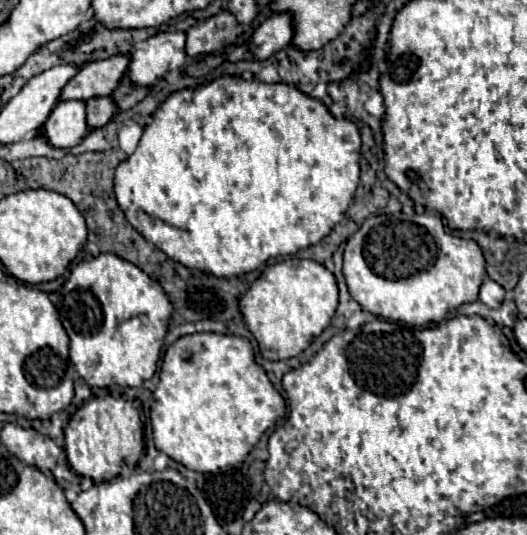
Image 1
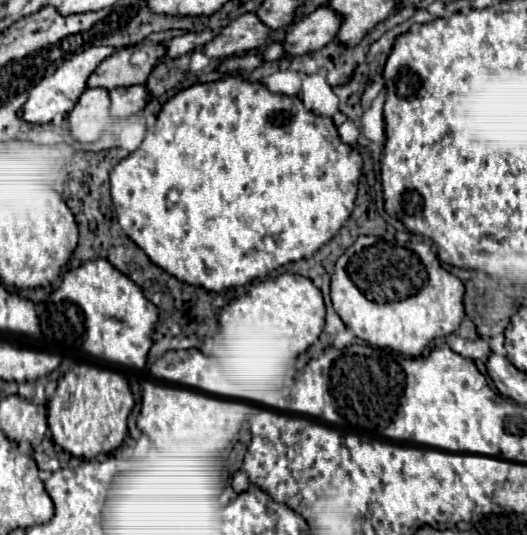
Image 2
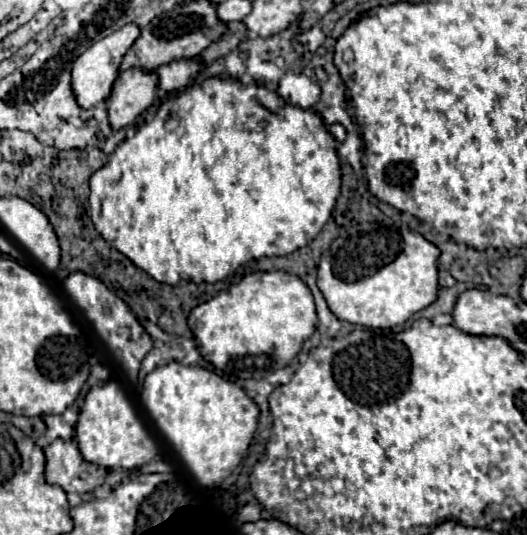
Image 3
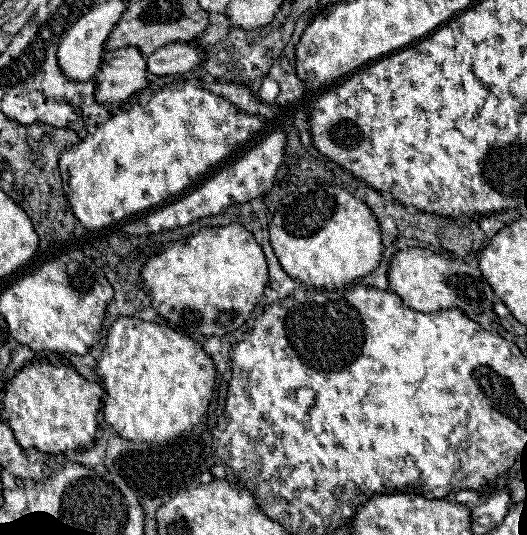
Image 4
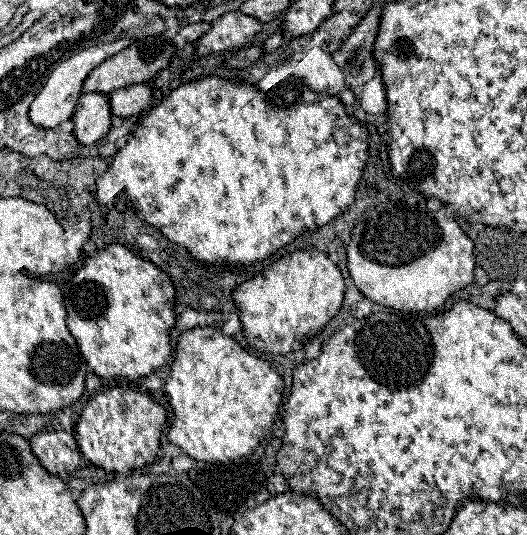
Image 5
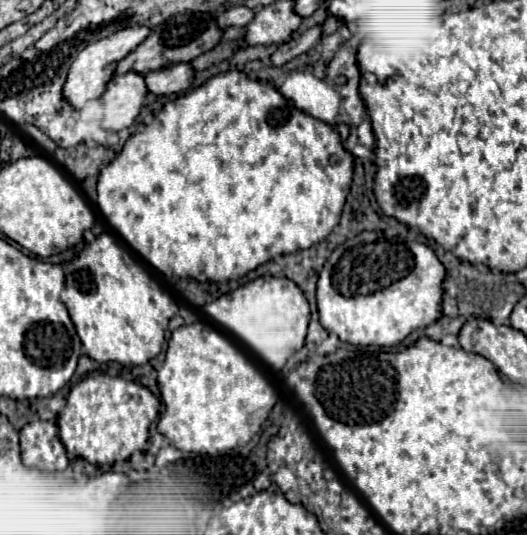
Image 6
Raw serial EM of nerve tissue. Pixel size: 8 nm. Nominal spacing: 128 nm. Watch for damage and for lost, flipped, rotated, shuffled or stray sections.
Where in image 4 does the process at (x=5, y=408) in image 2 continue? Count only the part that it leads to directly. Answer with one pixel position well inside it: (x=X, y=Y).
(x=27, y=464)

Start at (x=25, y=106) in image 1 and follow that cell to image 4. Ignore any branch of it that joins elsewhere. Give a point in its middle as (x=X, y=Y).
(x=79, y=57)

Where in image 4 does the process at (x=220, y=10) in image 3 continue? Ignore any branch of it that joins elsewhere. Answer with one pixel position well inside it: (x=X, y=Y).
(x=217, y=0)

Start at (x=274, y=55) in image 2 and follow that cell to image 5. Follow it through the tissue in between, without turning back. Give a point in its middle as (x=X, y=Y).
(x=278, y=40)

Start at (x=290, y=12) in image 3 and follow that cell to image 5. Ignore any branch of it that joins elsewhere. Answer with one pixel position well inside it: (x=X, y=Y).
(x=234, y=30)

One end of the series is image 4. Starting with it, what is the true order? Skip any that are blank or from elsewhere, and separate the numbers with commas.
4, 3, 6, 5, 2, 1

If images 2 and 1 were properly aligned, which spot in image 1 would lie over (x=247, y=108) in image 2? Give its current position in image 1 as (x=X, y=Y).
(x=240, y=98)

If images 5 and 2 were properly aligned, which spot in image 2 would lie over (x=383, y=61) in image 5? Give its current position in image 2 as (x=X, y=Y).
(x=381, y=89)

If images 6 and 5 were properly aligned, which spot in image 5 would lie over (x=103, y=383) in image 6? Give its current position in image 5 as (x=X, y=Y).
(x=112, y=397)

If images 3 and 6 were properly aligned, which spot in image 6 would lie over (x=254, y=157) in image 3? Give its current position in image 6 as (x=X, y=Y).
(x=266, y=156)

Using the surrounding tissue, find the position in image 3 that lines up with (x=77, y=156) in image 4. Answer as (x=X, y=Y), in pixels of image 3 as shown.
(x=105, y=170)

